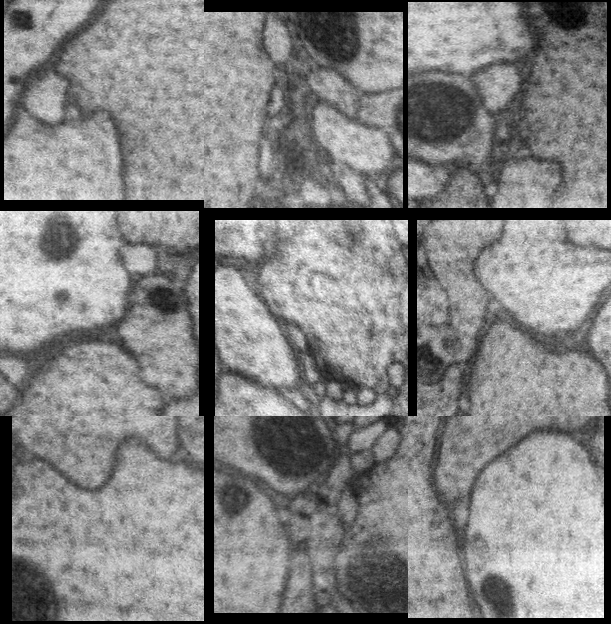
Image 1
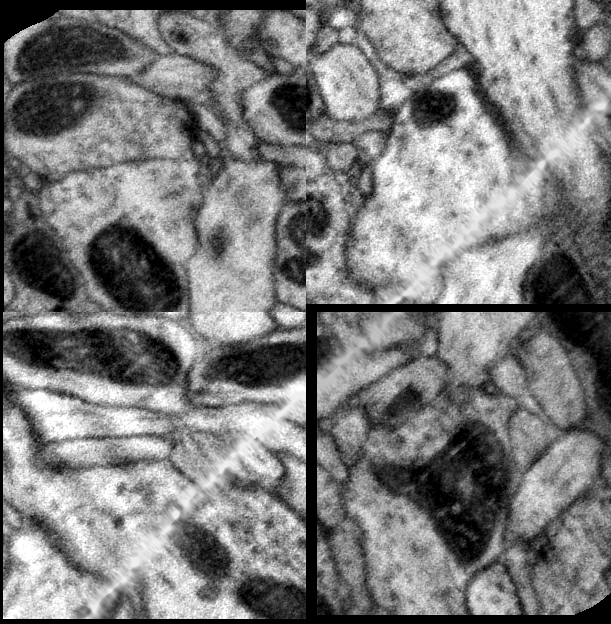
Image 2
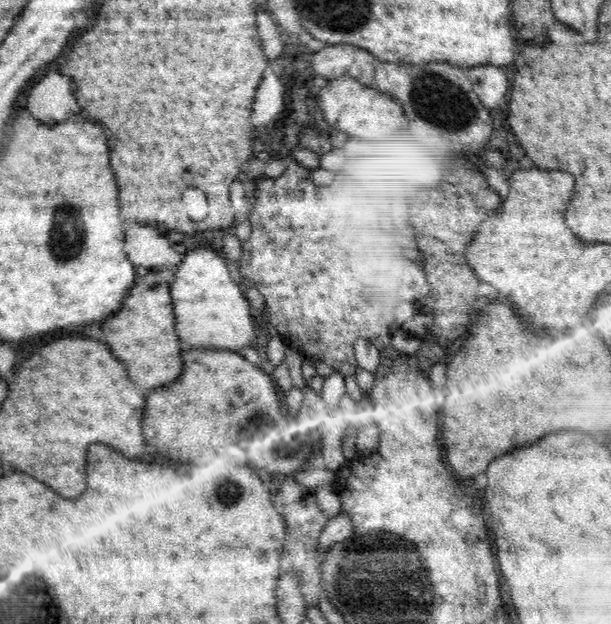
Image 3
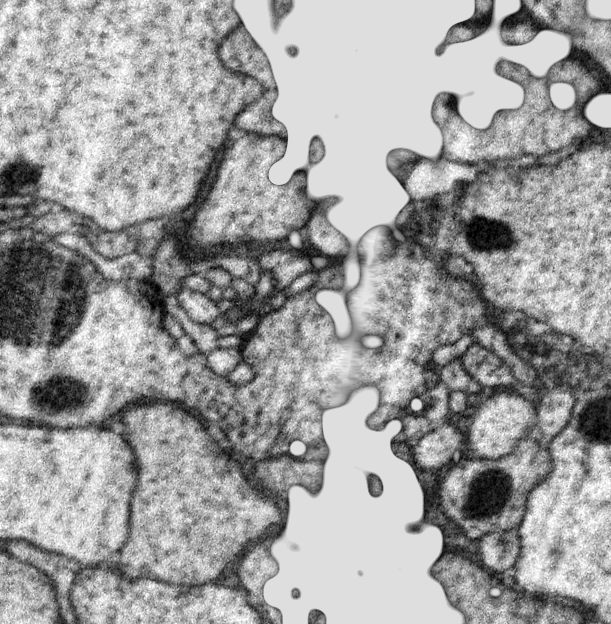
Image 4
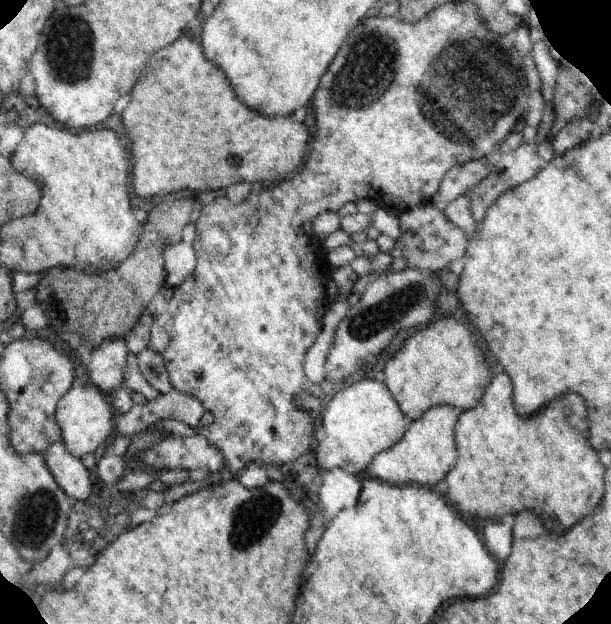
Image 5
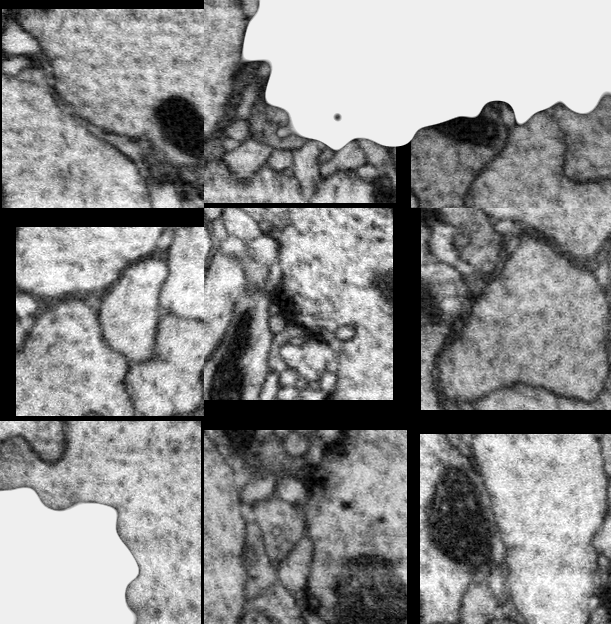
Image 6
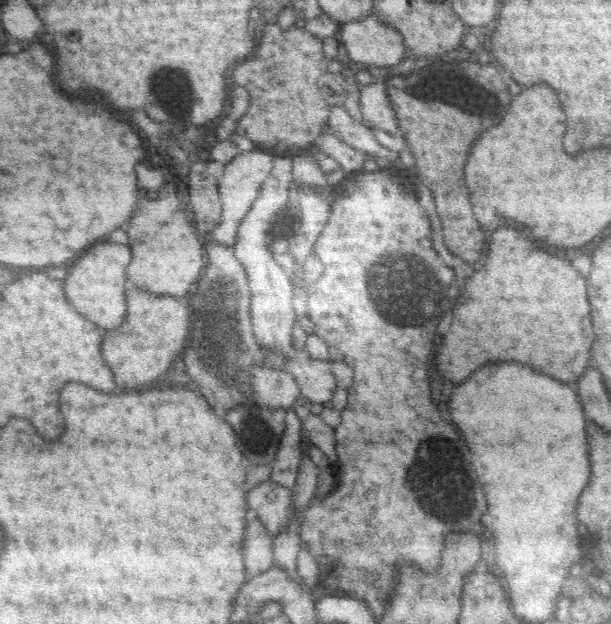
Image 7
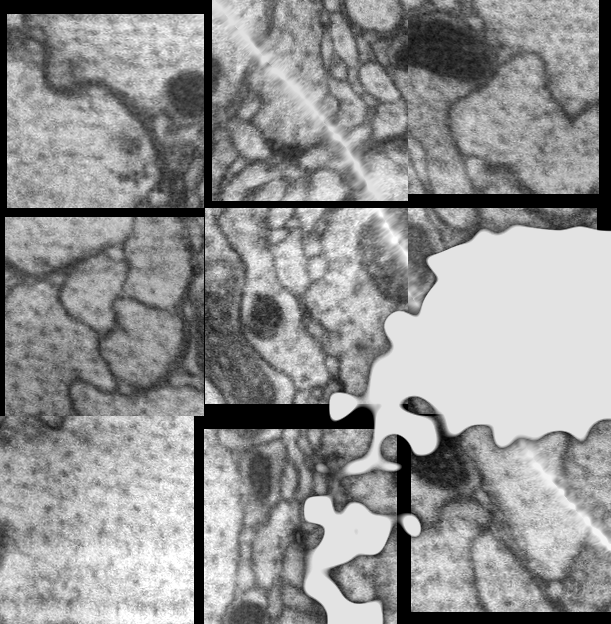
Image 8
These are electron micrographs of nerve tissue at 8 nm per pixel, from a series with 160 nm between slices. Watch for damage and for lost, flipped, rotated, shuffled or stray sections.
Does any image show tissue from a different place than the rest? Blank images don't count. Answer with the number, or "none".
2

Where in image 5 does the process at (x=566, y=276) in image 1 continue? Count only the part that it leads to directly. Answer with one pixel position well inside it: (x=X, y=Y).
(x=85, y=220)

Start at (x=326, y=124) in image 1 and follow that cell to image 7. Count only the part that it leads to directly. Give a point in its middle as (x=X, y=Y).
(x=370, y=44)

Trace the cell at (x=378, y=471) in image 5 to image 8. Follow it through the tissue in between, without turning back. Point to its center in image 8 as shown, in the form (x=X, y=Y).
(x=92, y=287)

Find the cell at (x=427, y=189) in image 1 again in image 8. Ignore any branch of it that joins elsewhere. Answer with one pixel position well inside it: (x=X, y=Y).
(x=374, y=77)

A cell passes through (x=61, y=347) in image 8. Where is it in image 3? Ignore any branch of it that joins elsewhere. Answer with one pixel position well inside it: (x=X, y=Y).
(x=67, y=396)

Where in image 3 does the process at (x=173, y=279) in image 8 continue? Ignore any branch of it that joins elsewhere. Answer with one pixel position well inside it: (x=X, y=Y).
(x=214, y=313)

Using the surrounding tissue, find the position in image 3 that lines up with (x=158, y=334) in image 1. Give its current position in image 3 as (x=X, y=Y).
(x=156, y=339)

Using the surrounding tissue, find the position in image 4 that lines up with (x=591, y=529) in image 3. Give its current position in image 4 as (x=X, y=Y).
(x=21, y=516)

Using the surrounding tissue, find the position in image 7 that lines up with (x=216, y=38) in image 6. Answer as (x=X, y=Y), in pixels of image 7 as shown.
(x=227, y=32)

